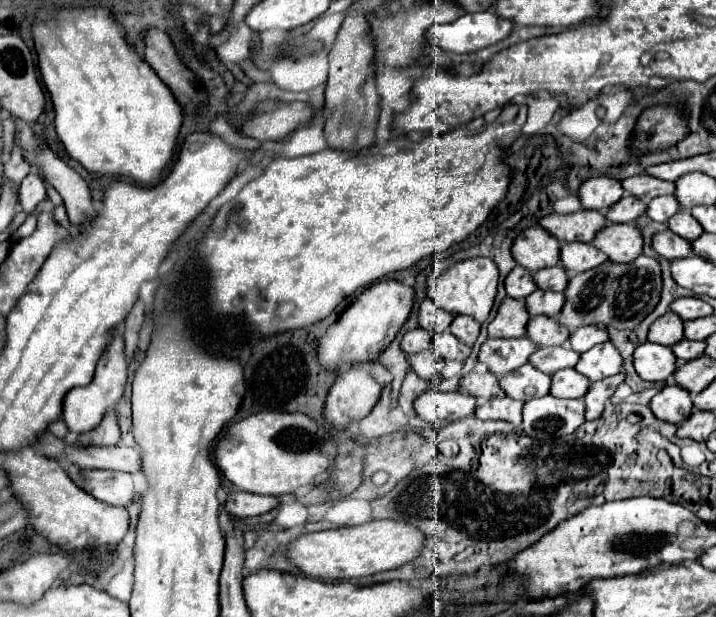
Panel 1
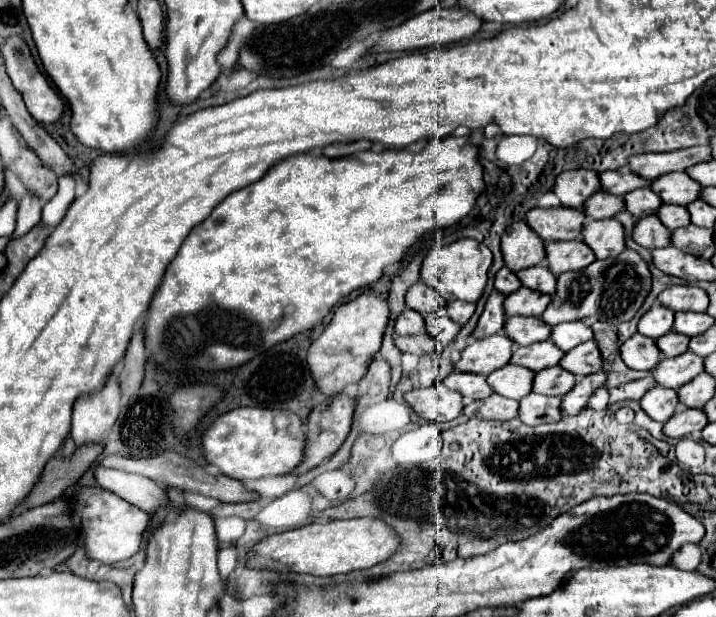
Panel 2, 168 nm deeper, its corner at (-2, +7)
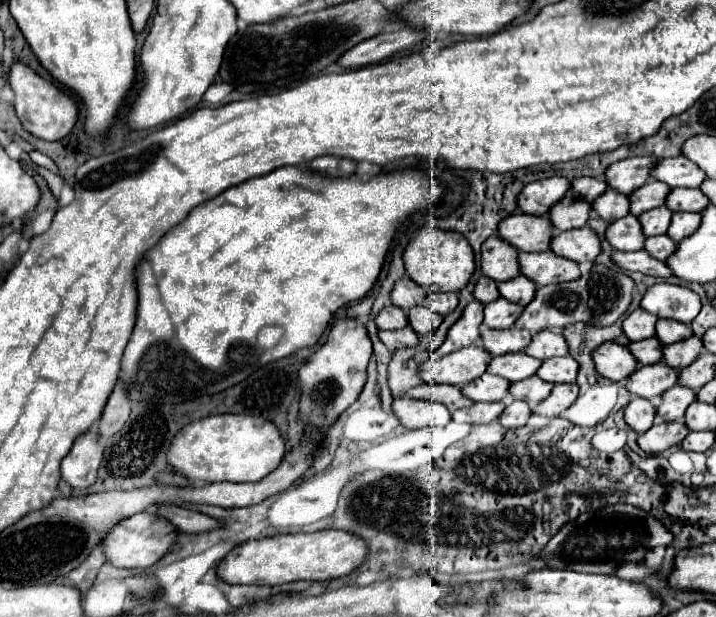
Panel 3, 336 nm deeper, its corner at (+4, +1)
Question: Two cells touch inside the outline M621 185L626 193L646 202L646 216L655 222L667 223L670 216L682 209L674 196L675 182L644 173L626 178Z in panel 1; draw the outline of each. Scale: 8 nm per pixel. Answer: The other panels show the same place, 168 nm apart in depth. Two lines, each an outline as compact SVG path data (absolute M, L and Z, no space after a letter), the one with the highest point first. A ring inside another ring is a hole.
M646 173L626 178L621 185L626 193L646 203L657 196L674 195L676 189L675 182L660 180Z
M674 195L657 196L646 203L646 216L655 222L667 223L670 216L674 216L681 209L681 204L678 204Z

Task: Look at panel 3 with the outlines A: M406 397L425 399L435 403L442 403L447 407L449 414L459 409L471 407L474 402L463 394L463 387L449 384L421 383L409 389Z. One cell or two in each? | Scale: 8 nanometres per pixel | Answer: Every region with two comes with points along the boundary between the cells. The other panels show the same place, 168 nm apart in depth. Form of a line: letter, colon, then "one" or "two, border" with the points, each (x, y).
A: one

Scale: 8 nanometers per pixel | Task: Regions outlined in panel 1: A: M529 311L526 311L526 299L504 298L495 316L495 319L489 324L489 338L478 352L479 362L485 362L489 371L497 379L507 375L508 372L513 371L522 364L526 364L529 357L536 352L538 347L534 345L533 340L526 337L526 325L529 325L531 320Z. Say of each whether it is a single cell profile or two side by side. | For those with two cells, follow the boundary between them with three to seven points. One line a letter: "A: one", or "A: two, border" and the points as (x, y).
A: two, border (525, 337), (508, 337), (491, 338)

